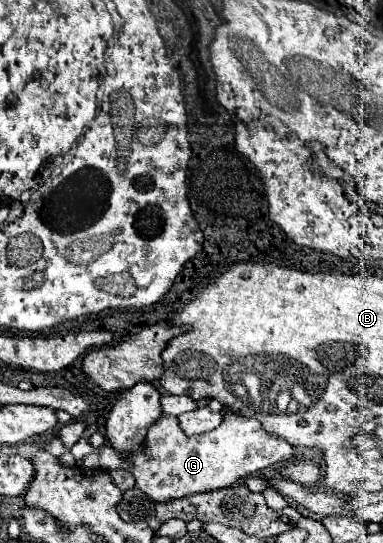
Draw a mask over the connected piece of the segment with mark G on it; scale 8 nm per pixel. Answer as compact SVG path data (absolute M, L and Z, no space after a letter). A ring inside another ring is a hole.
M164 414L150 426L142 448L138 450L138 454L130 456L130 462L126 462L126 458L112 446L104 446L104 452L94 452L82 458L78 464L90 468L104 466L108 470L128 470L142 492L158 502L164 502L170 498L228 488L242 476L254 474L284 460L292 460L296 456L298 450L294 450L288 442L276 438L274 434L268 434L264 426L254 418L222 414L222 424L216 430L200 436L186 436L184 430L180 430L176 416Z

